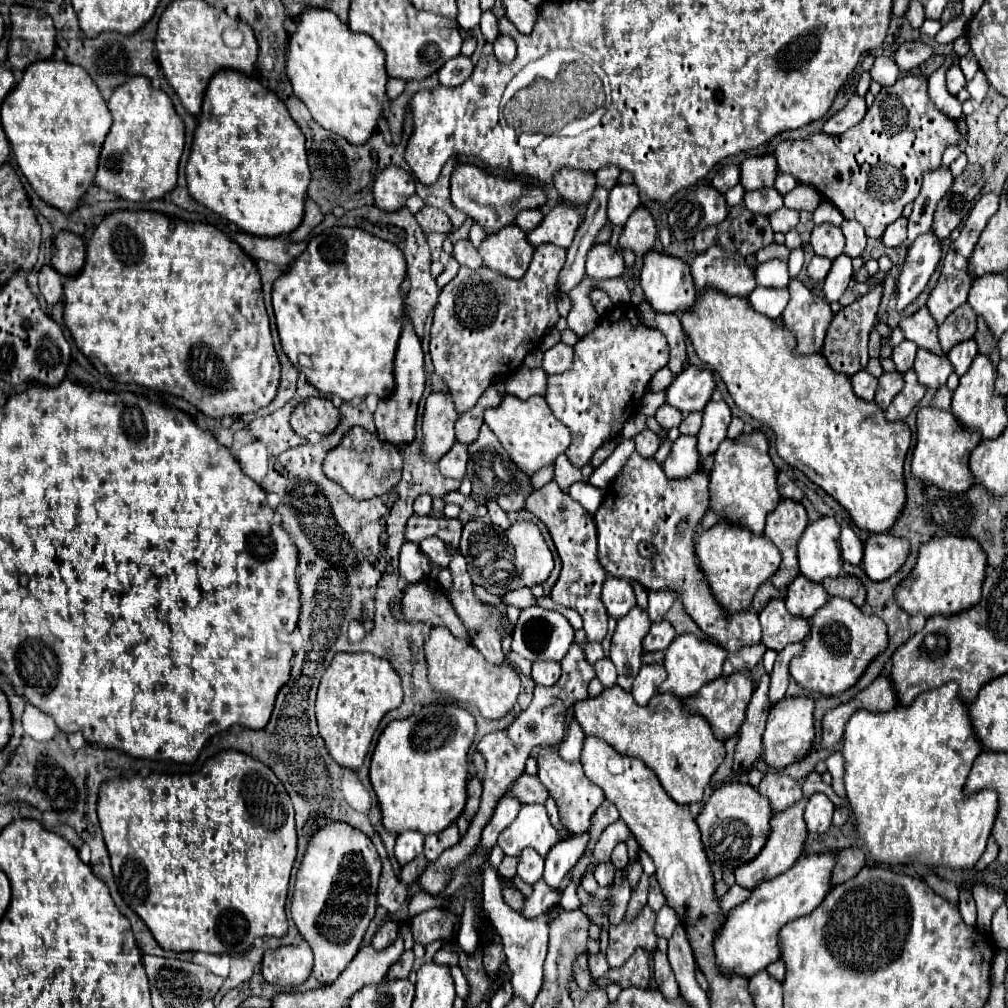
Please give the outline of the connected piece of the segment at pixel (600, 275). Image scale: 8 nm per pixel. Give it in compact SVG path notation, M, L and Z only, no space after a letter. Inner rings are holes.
M607 242L595 244L587 252L587 274L589 274L589 278L595 278L595 280L617 278L617 276L623 276L625 270L627 270L627 266L625 266L623 258Z

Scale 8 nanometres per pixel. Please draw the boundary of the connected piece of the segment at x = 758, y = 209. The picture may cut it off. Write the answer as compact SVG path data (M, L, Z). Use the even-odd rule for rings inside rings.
M765 188L765 190L755 190L755 192L745 192L743 204L755 214L770 215L771 212L783 206L783 198L775 188Z

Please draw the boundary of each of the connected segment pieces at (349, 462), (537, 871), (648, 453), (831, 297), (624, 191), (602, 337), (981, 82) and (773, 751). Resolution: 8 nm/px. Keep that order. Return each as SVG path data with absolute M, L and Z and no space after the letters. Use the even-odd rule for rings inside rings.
M353 426L343 436L339 446L327 452L323 470L327 478L343 486L345 492L351 494L355 500L369 500L373 496L383 496L397 486L397 482L401 480L401 464L401 452L393 444L381 442L377 434L371 434L361 426Z
M525 848L519 854L519 864L517 864L517 874L525 884L535 884L537 880L543 878L543 858L537 854L533 848Z
M643 430L635 436L635 444L637 444L637 452L643 456L643 458L653 458L653 454L657 452L659 448L659 438L651 432L651 430Z
M843 254L837 256L833 260L833 266L831 266L831 270L829 270L827 278L825 278L825 284L823 284L825 300L827 302L837 302L843 296L849 280L851 280L851 276L853 276L851 258L843 256Z
M617 184L609 192L609 204L607 204L607 220L625 226L629 216L639 208L639 194L633 184Z
M615 306L609 314L603 316L603 320L595 326L593 332L589 332L575 344L573 350L575 350L573 368L567 374L549 376L545 400L551 412L557 414L557 418L561 418L561 422L571 430L571 444L565 452L571 464L585 466L589 464L593 452L607 440L611 440L623 428L627 418L637 410L637 402L647 392L651 376L667 364L669 346L659 330L651 330L641 322L635 306Z
M979 70L979 72L975 74L975 78L967 84L967 90L969 90L969 94L971 94L971 100L973 100L975 104L981 104L981 102L987 98L987 92L991 90L991 84L989 84L987 76Z
M805 696L795 698L783 698L777 702L767 716L767 726L763 732L763 754L761 760L765 766L773 770L783 770L785 766L793 764L795 760L801 760L813 744L815 730L813 730L813 700Z

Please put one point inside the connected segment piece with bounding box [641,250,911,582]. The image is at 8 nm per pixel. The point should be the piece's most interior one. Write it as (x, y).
(846, 446)

